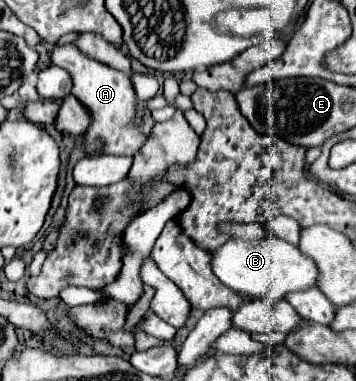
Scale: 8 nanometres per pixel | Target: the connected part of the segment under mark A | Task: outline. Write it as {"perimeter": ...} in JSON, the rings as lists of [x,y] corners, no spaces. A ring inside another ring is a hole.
{"perimeter":[[[73,43],[55,45],[51,51],[51,61],[53,61],[53,65],[63,67],[71,73],[71,77],[73,77],[73,91],[71,93],[77,99],[81,99],[81,103],[89,109],[89,113],[93,113],[93,125],[85,133],[87,149],[91,153],[133,155],[137,149],[141,149],[145,135],[133,123],[137,95],[135,95],[129,75],[83,55]]]}

